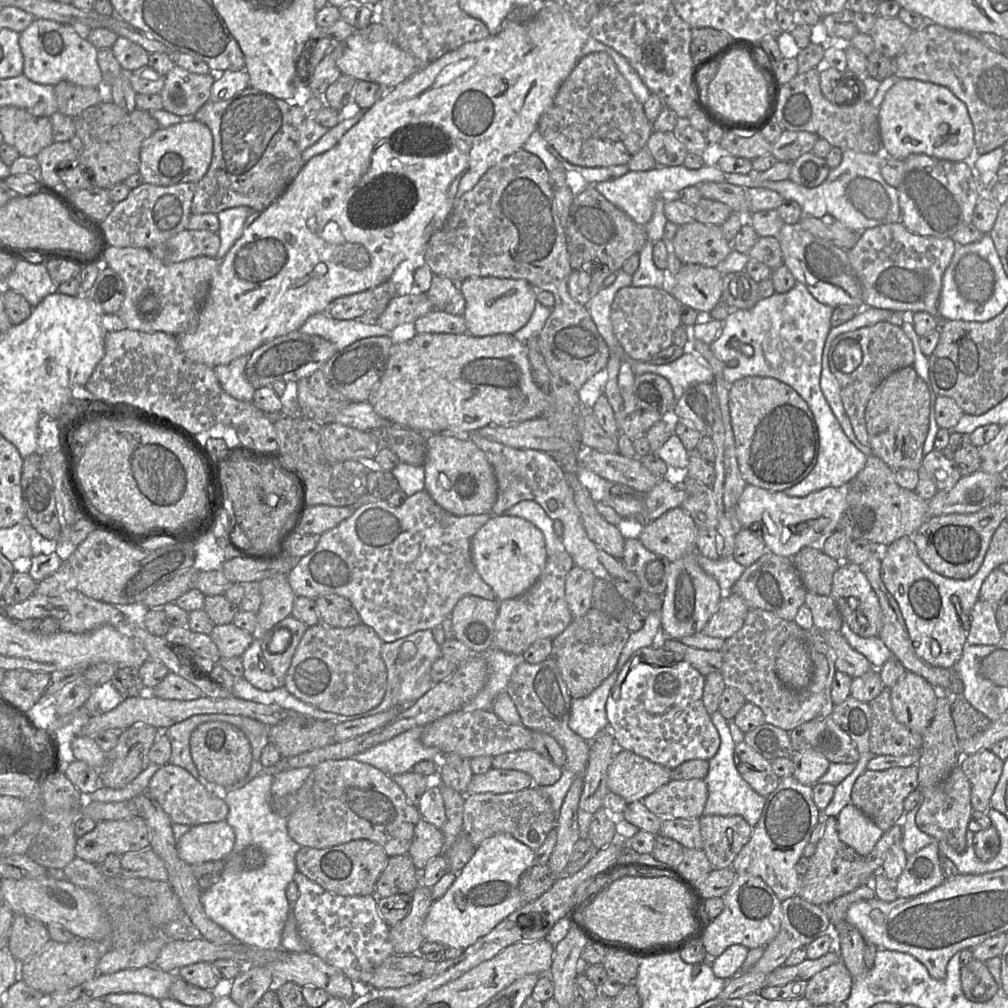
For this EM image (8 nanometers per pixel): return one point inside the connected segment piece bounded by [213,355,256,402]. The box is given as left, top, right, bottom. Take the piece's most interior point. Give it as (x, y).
(232, 378)

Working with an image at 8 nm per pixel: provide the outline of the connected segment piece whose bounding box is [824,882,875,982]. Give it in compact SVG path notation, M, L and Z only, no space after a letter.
M870 882L836 898L824 907L831 922L829 933L833 933L835 937L835 948L840 954L842 963L853 977L853 982L867 970L863 959L865 940L862 934L846 920L846 913L853 903L873 898L875 894Z

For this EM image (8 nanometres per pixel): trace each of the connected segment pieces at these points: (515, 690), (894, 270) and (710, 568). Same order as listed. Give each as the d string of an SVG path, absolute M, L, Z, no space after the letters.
M549 657L538 664L526 661L521 663L513 671L506 691L520 714L522 725L532 731L541 731L553 737L566 755L563 769L571 771L575 776L583 776L589 756L589 742L569 727L572 697L555 660Z
M902 222L866 229L859 234L855 246L847 251L861 284L864 307L894 312L924 311L942 322L938 305L943 276L956 247L951 238L921 236L909 231Z
M697 554L696 558L701 568L717 580L721 590L721 599L732 592L734 584L745 570L745 567L737 563L733 557L711 560Z

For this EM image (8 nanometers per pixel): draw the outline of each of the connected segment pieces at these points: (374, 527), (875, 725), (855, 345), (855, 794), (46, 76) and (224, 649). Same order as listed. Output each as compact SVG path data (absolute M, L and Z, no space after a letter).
M420 491L408 497L400 507L392 507L386 501L377 500L358 508L352 516L342 521L337 527L320 535L314 550L296 561L295 566L287 575L287 580L296 597L303 596L316 599L335 594L347 598L358 611L362 623L371 627L383 643L394 642L418 631L432 630L441 626L444 619L451 615L458 601L464 596L473 595L487 600L497 600L492 588L479 575L471 553L472 538L492 516L492 513L455 516L443 510L426 491Z
M883 689L869 702L869 706L872 713L870 752L875 755L901 756L921 751L922 734L911 731L897 721L888 689Z
M879 322L839 335L829 350L829 368L839 386L844 410L859 442L870 448L865 412L874 391L890 374L913 366L915 353L913 343L901 326Z
M916 765L894 767L881 771L866 770L855 781L851 792L851 803L869 817L883 832L900 823L906 813L903 802L918 788Z
M35 19L27 29L25 29L22 33L20 33L19 45L24 58L23 74L32 82L42 85L51 85L51 86L56 86L60 82L70 82L83 87L104 88L102 71L97 62L98 49L95 48L87 39L81 38L75 32L75 30L72 28L71 25L62 24L56 21L51 21L46 19Z
M232 623L213 626L209 637L217 646L222 659L241 657L253 641L251 634Z

